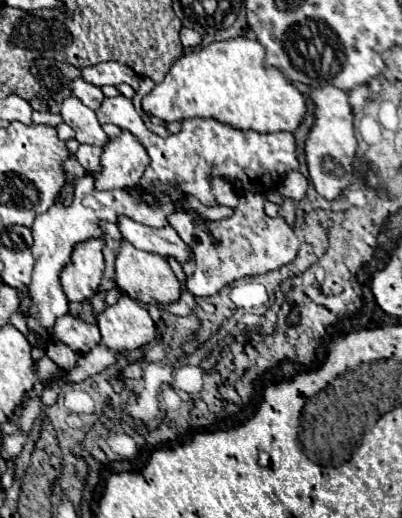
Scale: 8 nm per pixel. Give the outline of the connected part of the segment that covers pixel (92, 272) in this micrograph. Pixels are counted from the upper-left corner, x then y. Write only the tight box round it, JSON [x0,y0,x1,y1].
[60,239,104,301]

